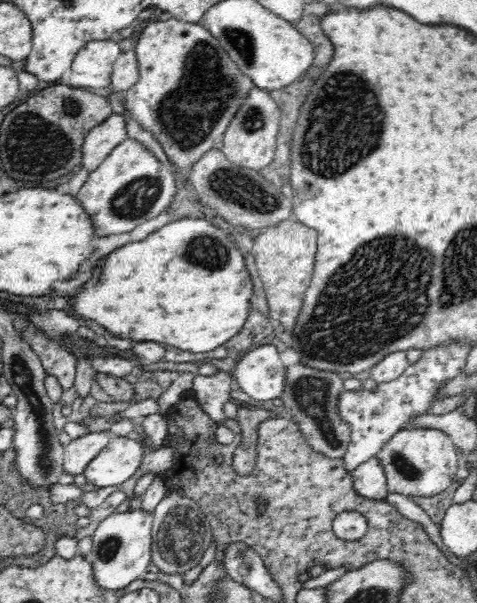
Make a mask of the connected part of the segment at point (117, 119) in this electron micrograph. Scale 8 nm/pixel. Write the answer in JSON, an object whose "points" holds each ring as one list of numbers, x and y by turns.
{"points":[[126,111,112,112,102,123,94,127,86,137,82,169,68,182,69,195,75,197,88,173,95,171,114,152,114,149,130,139,129,116]]}

